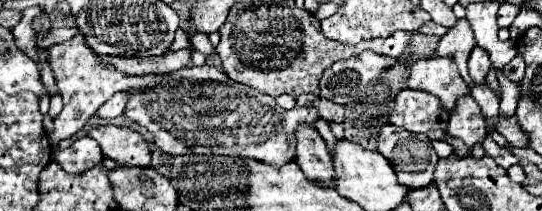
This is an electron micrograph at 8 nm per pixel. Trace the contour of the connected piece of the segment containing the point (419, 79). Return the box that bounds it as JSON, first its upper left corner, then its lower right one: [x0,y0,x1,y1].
[407,57,469,113]

